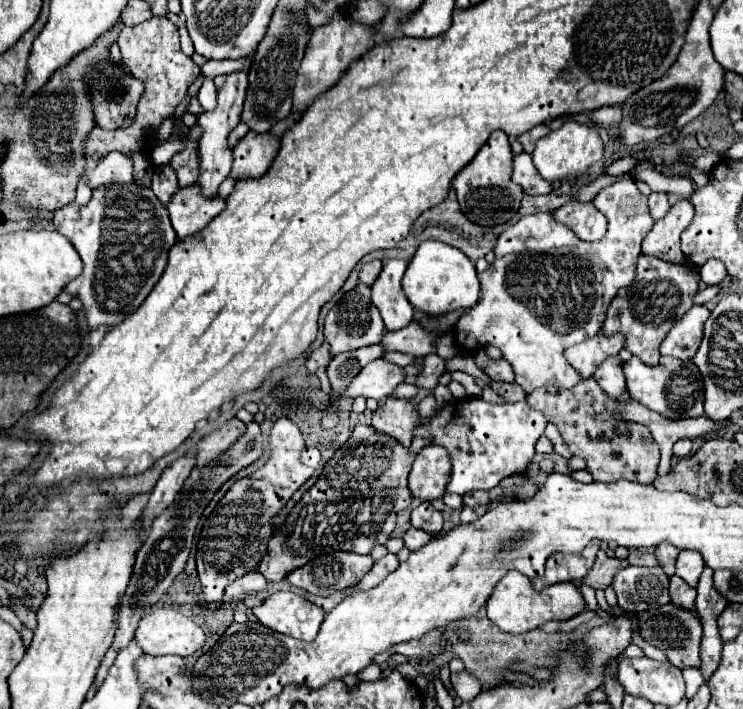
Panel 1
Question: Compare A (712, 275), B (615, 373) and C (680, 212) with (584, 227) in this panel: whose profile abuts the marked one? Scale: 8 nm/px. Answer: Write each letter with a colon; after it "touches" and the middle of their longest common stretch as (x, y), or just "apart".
A: apart
B: apart
C: apart

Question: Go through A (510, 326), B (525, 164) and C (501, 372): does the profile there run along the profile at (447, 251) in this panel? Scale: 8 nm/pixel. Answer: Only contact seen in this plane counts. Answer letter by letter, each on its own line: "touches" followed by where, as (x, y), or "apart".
A: touches (479, 291)
B: apart
C: apart

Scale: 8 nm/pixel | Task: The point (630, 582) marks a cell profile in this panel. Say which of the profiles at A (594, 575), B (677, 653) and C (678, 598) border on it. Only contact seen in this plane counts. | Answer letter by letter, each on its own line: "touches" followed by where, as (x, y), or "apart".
A: touches (616, 573)
B: touches (653, 608)
C: touches (669, 590)

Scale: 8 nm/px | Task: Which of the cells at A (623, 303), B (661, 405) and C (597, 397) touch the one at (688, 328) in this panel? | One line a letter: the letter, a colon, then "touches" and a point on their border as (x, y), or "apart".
A: touches (672, 327)
B: touches (675, 358)
C: apart

